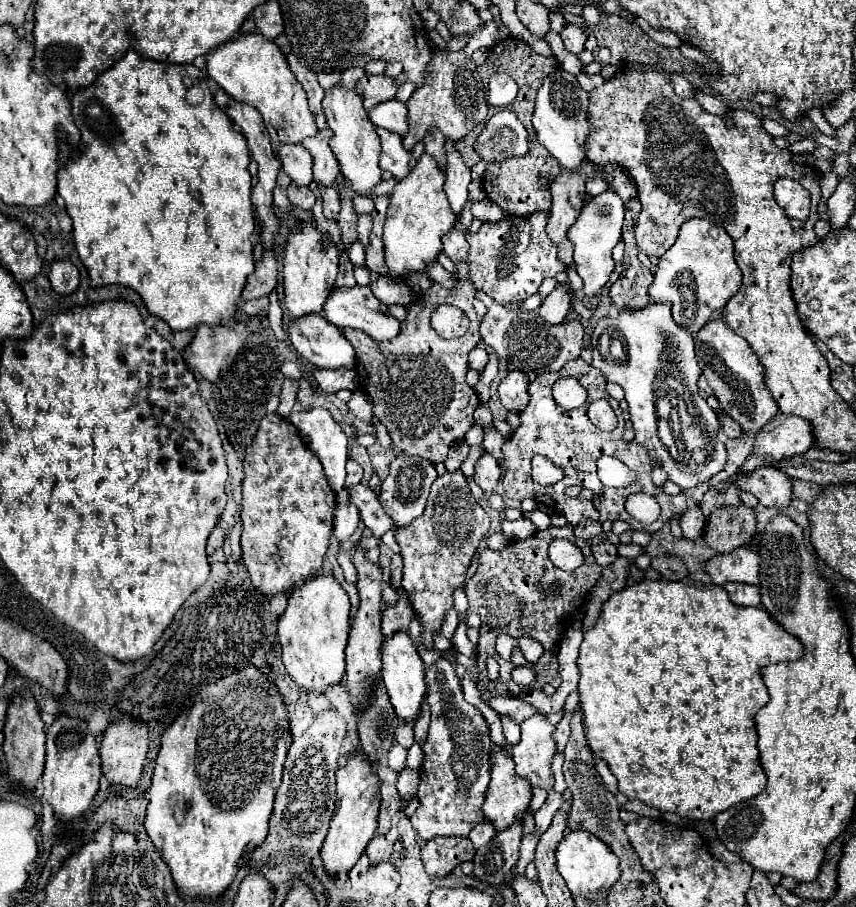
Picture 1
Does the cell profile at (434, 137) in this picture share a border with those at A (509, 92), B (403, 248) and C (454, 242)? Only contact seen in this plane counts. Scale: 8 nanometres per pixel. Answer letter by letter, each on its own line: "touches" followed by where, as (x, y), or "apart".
A: apart
B: touches (435, 161)
C: apart

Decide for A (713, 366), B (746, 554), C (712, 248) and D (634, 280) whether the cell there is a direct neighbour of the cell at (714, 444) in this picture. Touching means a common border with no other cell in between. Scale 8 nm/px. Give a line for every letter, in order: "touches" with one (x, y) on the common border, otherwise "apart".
A: touches (696, 355)
B: apart
C: touches (672, 316)
D: touches (635, 310)

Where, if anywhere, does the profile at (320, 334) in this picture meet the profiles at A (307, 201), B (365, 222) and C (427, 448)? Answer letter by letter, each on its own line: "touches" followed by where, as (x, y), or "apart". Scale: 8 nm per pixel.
A: apart
B: apart
C: touches (352, 346)

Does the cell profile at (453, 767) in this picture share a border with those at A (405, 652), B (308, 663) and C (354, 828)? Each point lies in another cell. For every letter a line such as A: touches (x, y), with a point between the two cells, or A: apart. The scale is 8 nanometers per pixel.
A: touches (426, 684)
B: apart
C: apart

